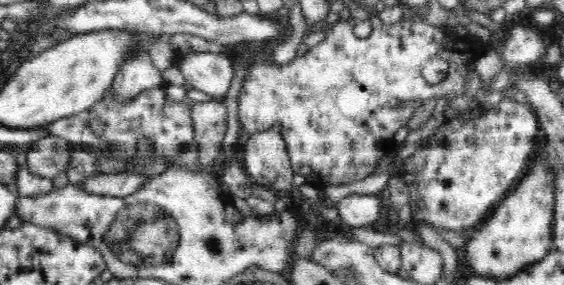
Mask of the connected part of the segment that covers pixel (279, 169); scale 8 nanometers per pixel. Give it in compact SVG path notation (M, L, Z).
M277 129L257 131L243 143L243 165L253 184L261 184L275 192L289 190L293 187L294 169L292 168L286 142Z

